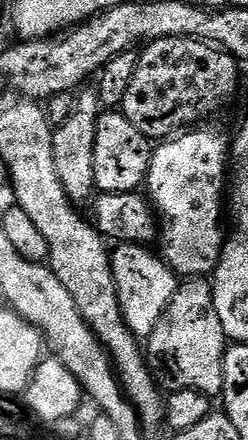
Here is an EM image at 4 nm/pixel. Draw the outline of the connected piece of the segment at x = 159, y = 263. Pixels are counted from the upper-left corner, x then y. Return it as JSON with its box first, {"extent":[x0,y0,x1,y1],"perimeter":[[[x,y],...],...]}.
{"extent":[111,243,179,340],"perimeter":[[[123,243],[114,246],[111,251],[115,289],[123,313],[123,321],[136,335],[138,340],[148,340],[149,335],[159,325],[159,317],[167,309],[171,297],[175,297],[179,286],[179,276],[160,254],[157,255],[145,245]]]}

